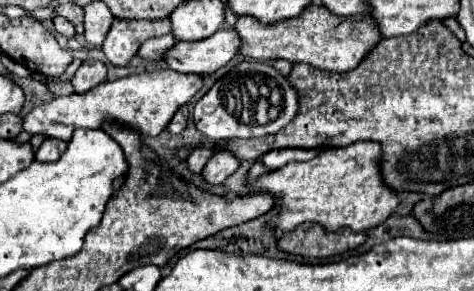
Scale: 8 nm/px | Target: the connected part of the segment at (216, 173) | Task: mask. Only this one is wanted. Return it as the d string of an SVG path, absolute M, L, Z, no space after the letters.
M230 151L214 153L202 169L202 179L208 185L220 185L220 183L224 183L226 177L230 177L238 169L238 165L240 165L240 161Z

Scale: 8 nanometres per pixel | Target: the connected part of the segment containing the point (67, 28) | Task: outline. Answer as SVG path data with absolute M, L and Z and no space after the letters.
M56 17L54 21L54 29L64 35L64 37L74 37L74 25L70 21L66 21L64 17Z

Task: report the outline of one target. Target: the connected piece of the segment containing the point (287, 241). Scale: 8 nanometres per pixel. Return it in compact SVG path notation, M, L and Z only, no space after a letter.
M304 223L294 231L284 233L278 239L278 249L300 255L300 257L332 257L348 249L356 249L366 241L364 233L354 233L350 229L340 229L338 233L326 233L316 223Z

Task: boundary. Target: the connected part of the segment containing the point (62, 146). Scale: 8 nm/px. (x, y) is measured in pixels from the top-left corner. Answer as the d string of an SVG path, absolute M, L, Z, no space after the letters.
M46 139L38 153L36 153L36 159L38 161L44 161L44 163L50 163L50 161L58 161L58 157L66 151L66 143L64 141L54 141L54 139Z

